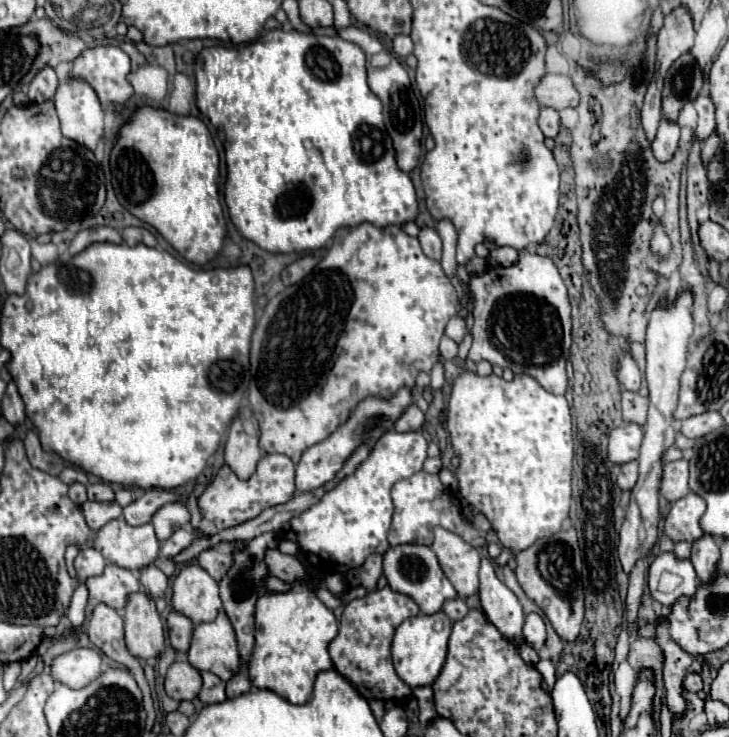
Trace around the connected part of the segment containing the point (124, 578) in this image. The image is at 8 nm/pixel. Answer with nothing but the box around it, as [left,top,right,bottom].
[85,563,141,611]

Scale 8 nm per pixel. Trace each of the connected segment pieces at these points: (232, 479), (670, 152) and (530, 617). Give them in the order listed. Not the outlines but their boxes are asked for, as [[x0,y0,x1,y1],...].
[[197,455,295,529],[651,121,679,161],[523,613,545,651]]

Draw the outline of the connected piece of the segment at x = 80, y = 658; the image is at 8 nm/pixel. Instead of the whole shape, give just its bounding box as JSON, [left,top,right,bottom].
[49,649,101,689]

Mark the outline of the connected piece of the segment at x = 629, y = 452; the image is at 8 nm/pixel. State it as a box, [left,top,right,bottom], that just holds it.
[609,423,643,463]

